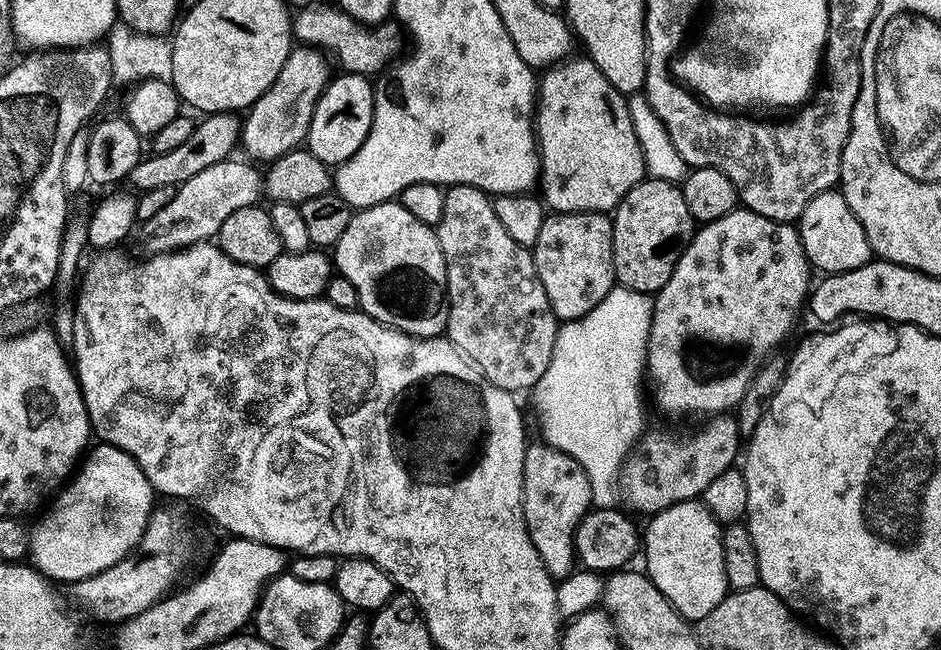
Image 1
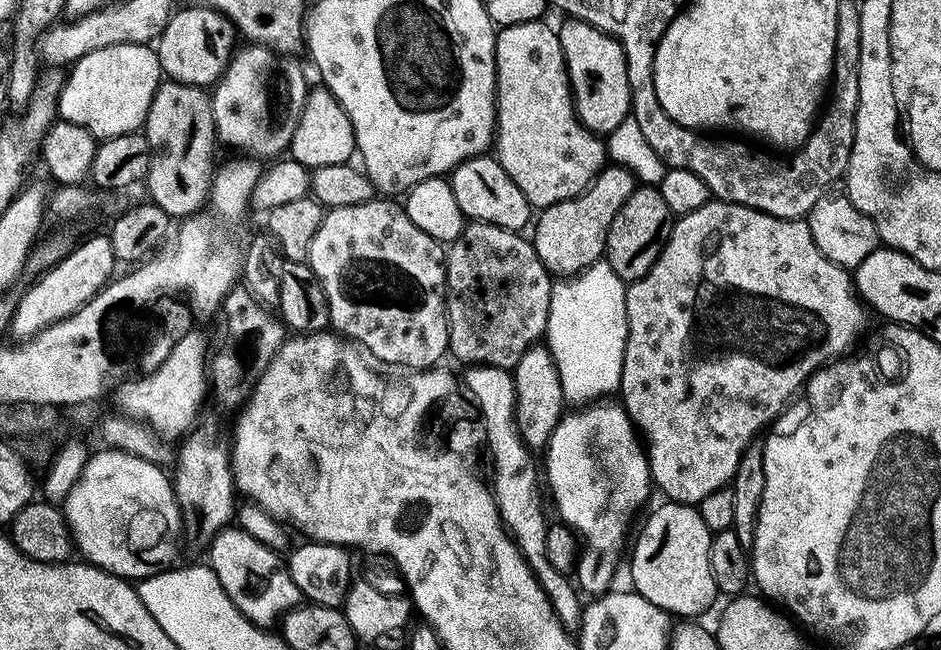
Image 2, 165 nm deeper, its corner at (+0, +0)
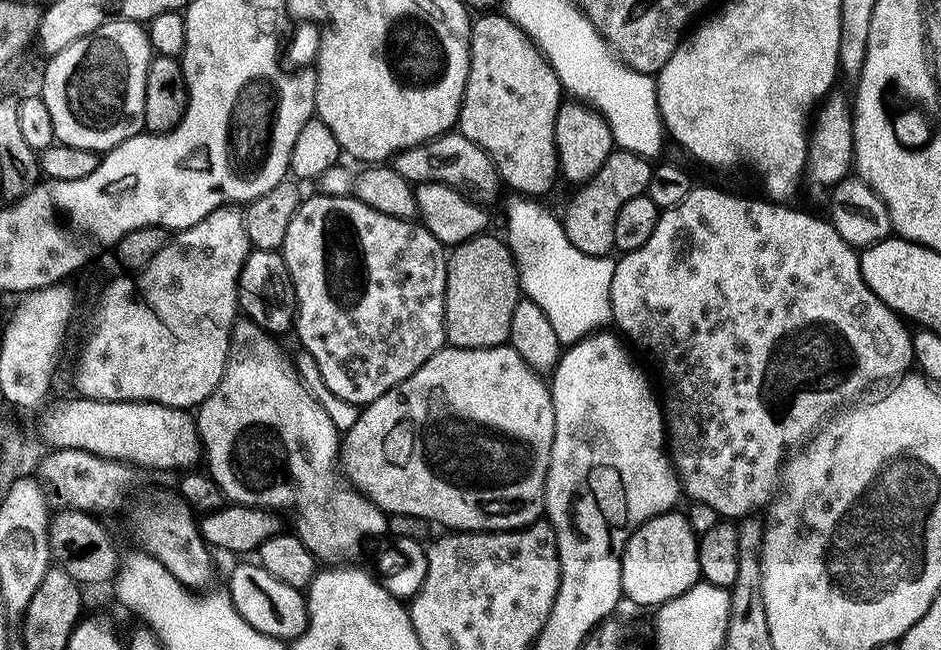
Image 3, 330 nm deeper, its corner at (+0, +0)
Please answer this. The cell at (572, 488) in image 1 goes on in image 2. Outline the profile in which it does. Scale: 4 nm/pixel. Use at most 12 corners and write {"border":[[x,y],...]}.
{"border":[[532,345],[512,373],[516,426],[545,449],[566,408],[550,349]]}

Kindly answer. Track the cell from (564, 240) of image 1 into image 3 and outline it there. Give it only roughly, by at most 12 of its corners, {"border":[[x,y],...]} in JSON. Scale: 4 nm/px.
{"border":[[613,150],[562,211],[582,254],[616,248],[614,222],[653,161]]}

